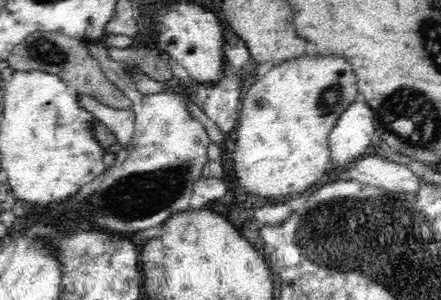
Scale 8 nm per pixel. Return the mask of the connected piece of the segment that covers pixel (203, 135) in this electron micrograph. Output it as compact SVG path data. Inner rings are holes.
M104 38L85 45L110 82L133 102L135 124L132 144L124 152L120 150L116 162L113 162L114 168L103 172L92 184L79 191L80 196L84 195L84 202L80 204L78 212L88 222L114 230L114 234L158 226L171 213L188 208L194 183L201 178L202 167L209 161L206 148L210 144L210 137L202 123L192 117L184 101L187 96L178 88L142 94L130 82L122 63L110 58Z

